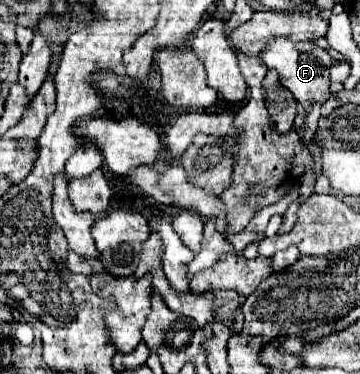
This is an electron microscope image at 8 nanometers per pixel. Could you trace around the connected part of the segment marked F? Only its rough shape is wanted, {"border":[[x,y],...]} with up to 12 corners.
{"border":[[274,38],[260,58],[306,112],[330,98],[336,60],[312,42]]}

